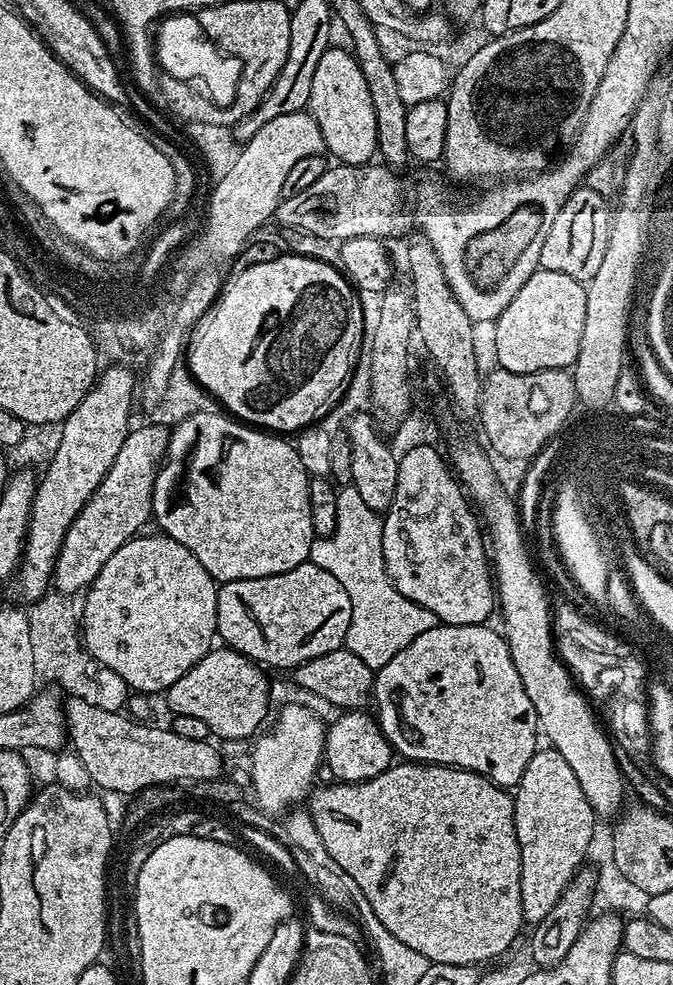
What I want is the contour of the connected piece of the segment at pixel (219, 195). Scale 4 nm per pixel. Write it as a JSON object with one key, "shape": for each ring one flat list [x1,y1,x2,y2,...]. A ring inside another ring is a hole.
{"shape":[[307,110,278,114,278,118,266,122,254,138,243,141,234,166,224,178,215,181,216,189,207,201,206,223,202,228,204,237,200,240,205,254,225,258,238,255,244,245,263,229,260,227,275,217,276,208,285,195,284,183,286,174,290,174,290,166,324,151,322,130,318,130,318,122]]}

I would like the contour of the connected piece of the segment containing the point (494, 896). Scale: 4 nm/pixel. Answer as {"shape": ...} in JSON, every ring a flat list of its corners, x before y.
{"shape":[[396,762,382,774,369,780,345,784,343,782,321,783,311,789,306,800,306,811,314,818,314,826,318,826,318,834,322,837,322,846,334,858,336,868,344,871,351,884,358,886,362,894,366,894,366,902,370,902,370,910,398,942,418,950,433,964,474,964,484,966,487,960,509,951,517,943,520,928,525,927,521,897,520,856,518,834,515,833,514,796,507,788,499,788,485,776,479,776,465,768,453,768,447,764,418,764,415,762]]}

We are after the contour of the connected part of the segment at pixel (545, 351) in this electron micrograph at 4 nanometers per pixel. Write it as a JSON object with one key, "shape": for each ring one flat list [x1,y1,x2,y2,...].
{"shape":[[537,270,530,278,530,282,526,282,526,286,522,286,522,290,518,290,518,294,514,294,514,302,510,302,510,306,506,306,506,310,502,310,502,314,494,321,496,328,496,364,501,368,510,370,514,374,530,374,538,370,550,370,551,368,571,369,578,358,578,350,582,346,582,330,586,326,586,288,581,281,570,278,570,274,558,274,554,270]]}

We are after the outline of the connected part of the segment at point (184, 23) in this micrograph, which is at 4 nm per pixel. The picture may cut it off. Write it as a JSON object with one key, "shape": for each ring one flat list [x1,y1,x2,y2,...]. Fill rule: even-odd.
{"shape":[[172,14,161,19,158,35,154,40,156,63,165,77,186,82,194,89,196,96,206,98,206,102,224,108,234,102,234,98,243,95,240,79,244,73,244,65,235,56,221,52,218,45,207,36,195,31,188,32,188,28,195,29,197,24,197,17,192,14]]}

